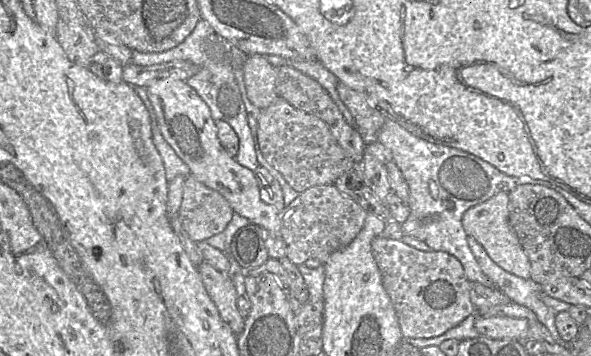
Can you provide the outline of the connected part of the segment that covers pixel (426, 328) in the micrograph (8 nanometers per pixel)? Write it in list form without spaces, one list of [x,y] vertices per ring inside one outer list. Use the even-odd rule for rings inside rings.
[[[383,237],[374,238],[371,245],[382,276],[382,284],[398,316],[403,340],[440,336],[476,312],[470,300],[470,281],[461,262],[453,255],[443,251],[423,252],[400,240]]]

